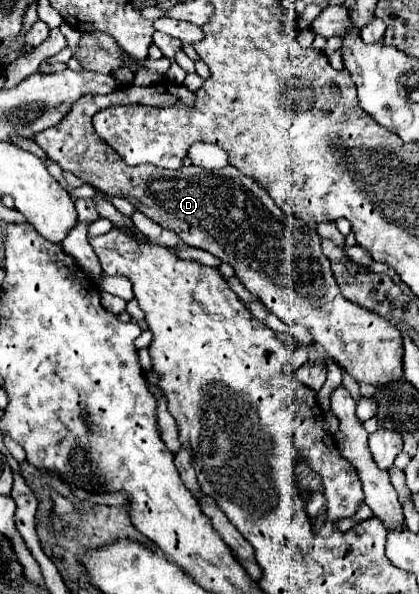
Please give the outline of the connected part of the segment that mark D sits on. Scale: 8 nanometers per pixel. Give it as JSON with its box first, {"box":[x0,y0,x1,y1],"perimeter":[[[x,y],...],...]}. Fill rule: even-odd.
{"box":[33,82,403,386],"perimeter":[[[159,82],[157,86],[147,86],[147,88],[123,86],[123,88],[117,88],[117,92],[111,92],[111,94],[107,94],[107,96],[99,96],[99,94],[87,96],[87,98],[81,98],[81,100],[77,100],[77,102],[73,104],[71,112],[67,114],[61,123],[56,127],[48,128],[41,133],[35,134],[33,140],[35,140],[35,144],[37,144],[39,148],[43,148],[43,152],[47,154],[47,160],[57,162],[63,170],[73,172],[75,176],[83,178],[83,182],[87,182],[87,184],[99,188],[99,190],[105,192],[105,194],[119,196],[119,198],[127,198],[133,206],[137,206],[139,212],[143,212],[145,216],[149,216],[149,218],[155,220],[157,224],[161,224],[163,228],[173,230],[185,244],[189,244],[189,246],[193,246],[193,248],[207,250],[207,252],[211,252],[213,256],[217,256],[221,262],[227,262],[227,264],[235,270],[235,276],[243,282],[243,286],[245,286],[251,294],[255,294],[255,296],[269,308],[269,312],[273,312],[275,316],[279,316],[279,318],[281,318],[285,324],[289,324],[289,326],[293,326],[293,324],[307,326],[309,332],[311,332],[311,336],[313,336],[313,340],[315,340],[315,344],[319,344],[319,346],[329,354],[329,358],[337,360],[337,364],[339,364],[345,372],[349,372],[349,374],[355,378],[355,382],[359,382],[359,384],[371,384],[371,386],[385,386],[385,384],[389,384],[391,380],[401,378],[401,354],[403,354],[403,348],[401,348],[401,332],[399,332],[391,322],[387,322],[385,318],[381,318],[379,314],[375,314],[375,312],[371,312],[371,310],[363,310],[361,306],[357,306],[357,304],[353,304],[353,302],[349,302],[347,298],[341,296],[339,286],[337,286],[337,282],[335,282],[335,278],[333,278],[333,274],[331,274],[331,266],[329,266],[327,258],[325,258],[323,252],[321,252],[321,238],[319,238],[319,234],[317,234],[317,230],[315,230],[313,226],[305,226],[305,224],[301,224],[299,220],[295,220],[295,218],[283,214],[283,210],[279,210],[279,206],[271,200],[271,196],[269,196],[255,180],[247,178],[245,174],[241,174],[241,172],[239,172],[237,168],[233,168],[233,166],[229,166],[229,168],[219,168],[219,170],[207,170],[207,168],[179,168],[179,170],[167,170],[167,168],[159,168],[159,166],[151,166],[151,164],[127,166],[127,164],[119,158],[119,154],[115,154],[115,150],[111,150],[111,146],[107,146],[107,144],[95,134],[93,124],[91,124],[91,118],[95,116],[95,112],[99,112],[99,110],[103,110],[103,108],[109,108],[109,106],[117,106],[117,104],[131,104],[131,100],[143,100],[143,104],[147,104],[147,106],[173,106],[175,102],[183,102],[183,104],[189,104],[189,106],[191,106],[191,104],[195,102],[195,94],[193,94],[191,90],[187,90],[185,86],[177,86],[177,84],[171,84],[171,82]]]}

